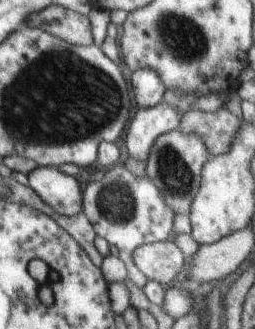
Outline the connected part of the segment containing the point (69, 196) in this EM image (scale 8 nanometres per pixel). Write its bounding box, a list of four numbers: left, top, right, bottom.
[28,165,82,216]

